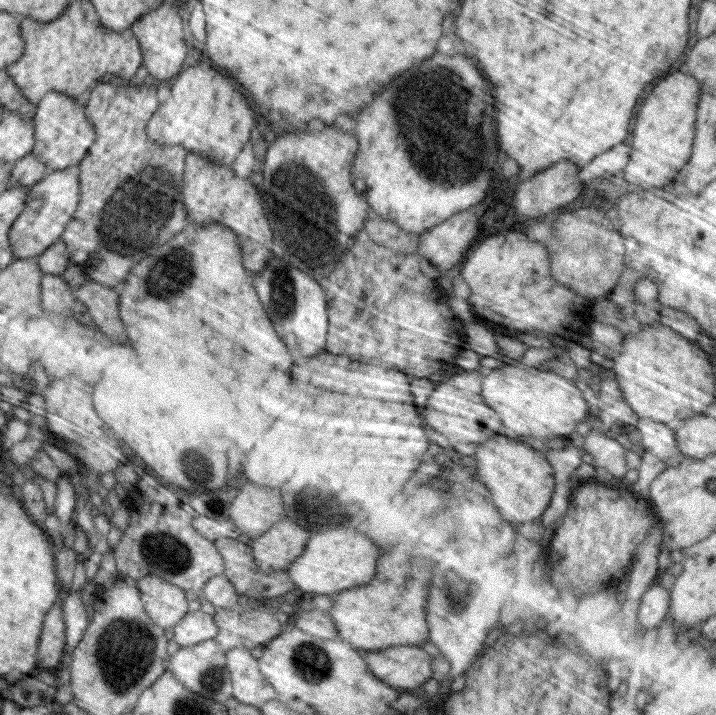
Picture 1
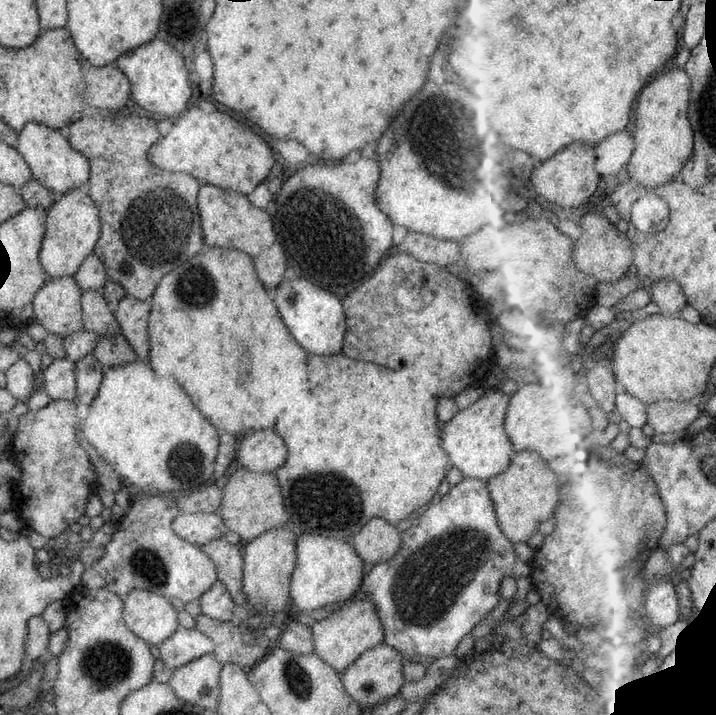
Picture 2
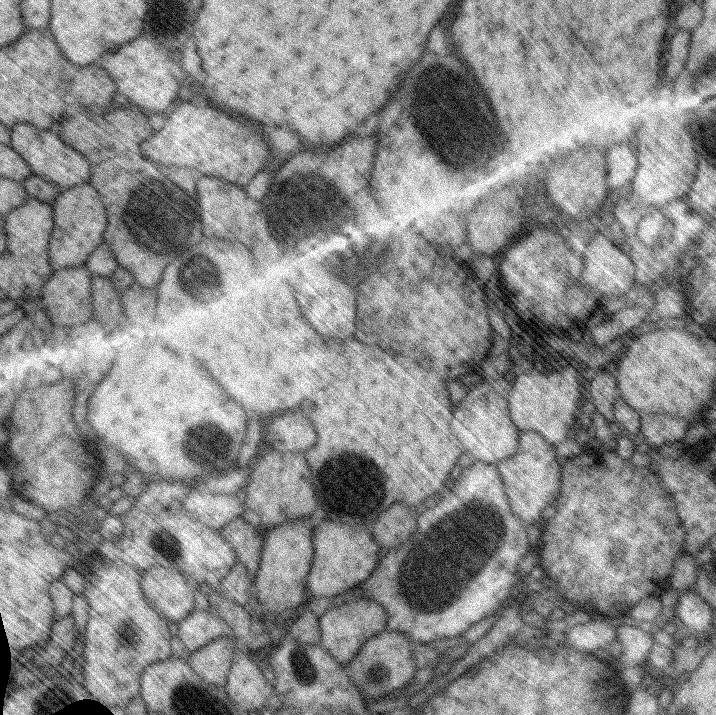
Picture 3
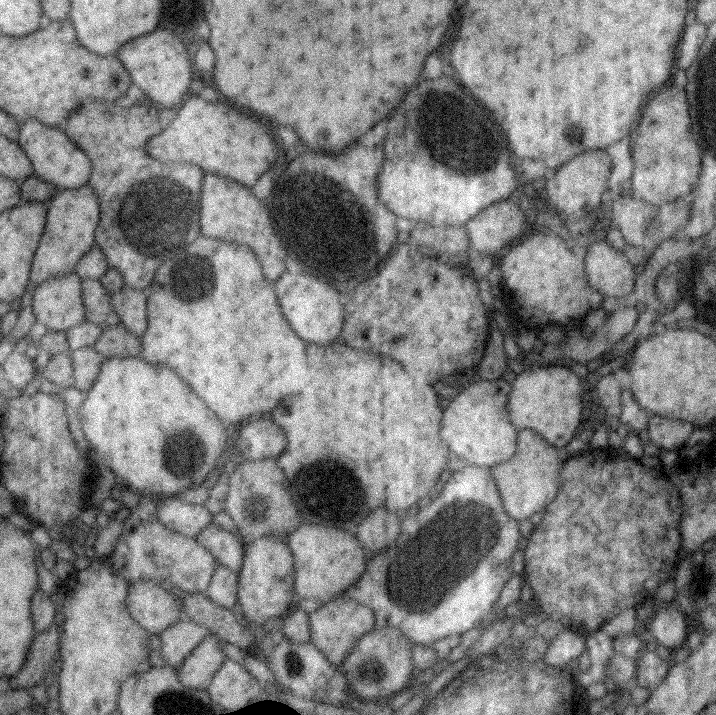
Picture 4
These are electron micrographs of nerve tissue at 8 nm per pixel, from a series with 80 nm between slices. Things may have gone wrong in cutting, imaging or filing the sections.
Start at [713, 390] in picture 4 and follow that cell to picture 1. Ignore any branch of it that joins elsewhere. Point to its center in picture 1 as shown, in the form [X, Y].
[669, 375]

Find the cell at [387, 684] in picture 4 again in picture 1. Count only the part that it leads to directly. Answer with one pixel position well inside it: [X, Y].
[406, 669]

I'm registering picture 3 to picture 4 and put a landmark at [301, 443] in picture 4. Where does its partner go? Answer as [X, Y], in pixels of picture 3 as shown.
[330, 436]

